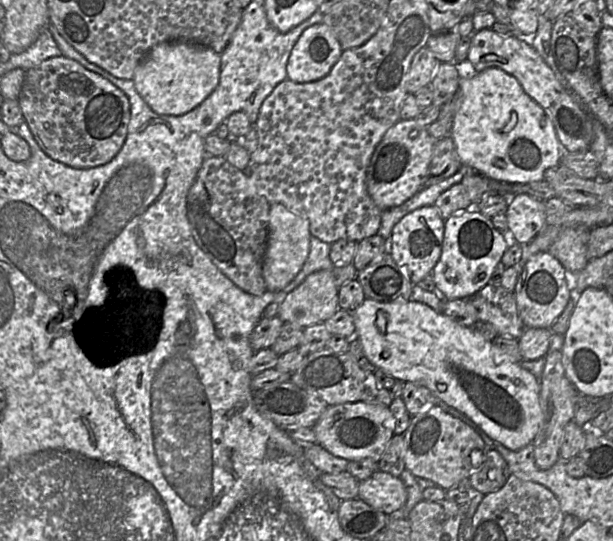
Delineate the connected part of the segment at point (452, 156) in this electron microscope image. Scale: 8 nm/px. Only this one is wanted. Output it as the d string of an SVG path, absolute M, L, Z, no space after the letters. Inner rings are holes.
M450 135L436 140L424 186L430 186L451 177L462 165Z

